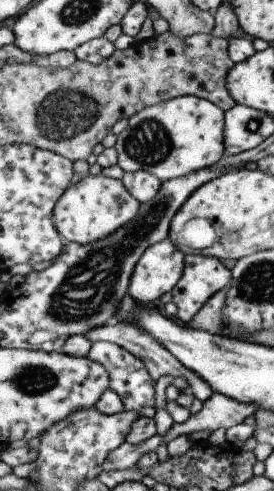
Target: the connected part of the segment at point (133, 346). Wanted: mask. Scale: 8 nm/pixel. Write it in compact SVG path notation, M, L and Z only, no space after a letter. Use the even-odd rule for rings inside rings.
M113 321L111 323L107 323L102 325L101 327L94 327L94 329L90 329L88 333L86 333L86 337L94 342L108 342L108 343L116 343L116 345L120 345L120 347L124 347L127 351L130 351L132 355L138 357L146 368L148 372L152 375L152 378L155 382L160 379L163 375L169 375L173 378L182 377L186 379L186 383L190 385L192 391L194 392L195 398L200 400L202 403L208 401L212 395L214 395L214 389L212 389L212 385L208 384L206 379L202 379L198 373L191 371L186 367L186 365L182 364L182 361L179 361L160 341L156 341L154 337L148 331L144 331L140 325L136 325L136 323L128 323L128 321Z

